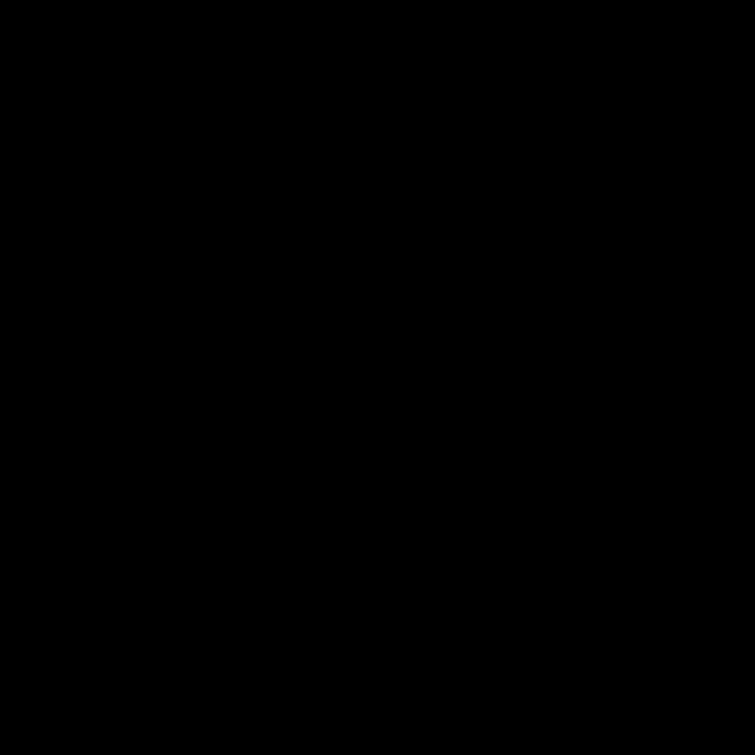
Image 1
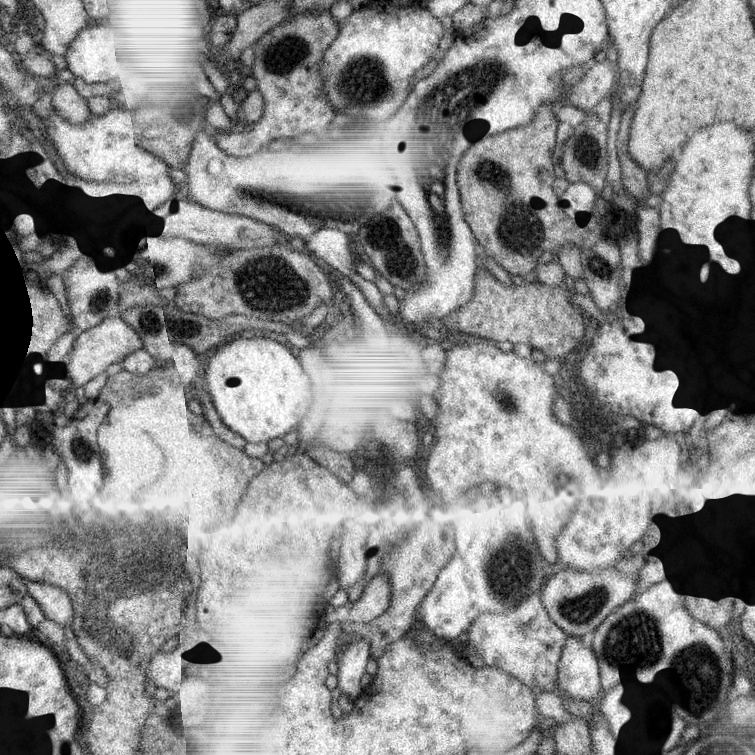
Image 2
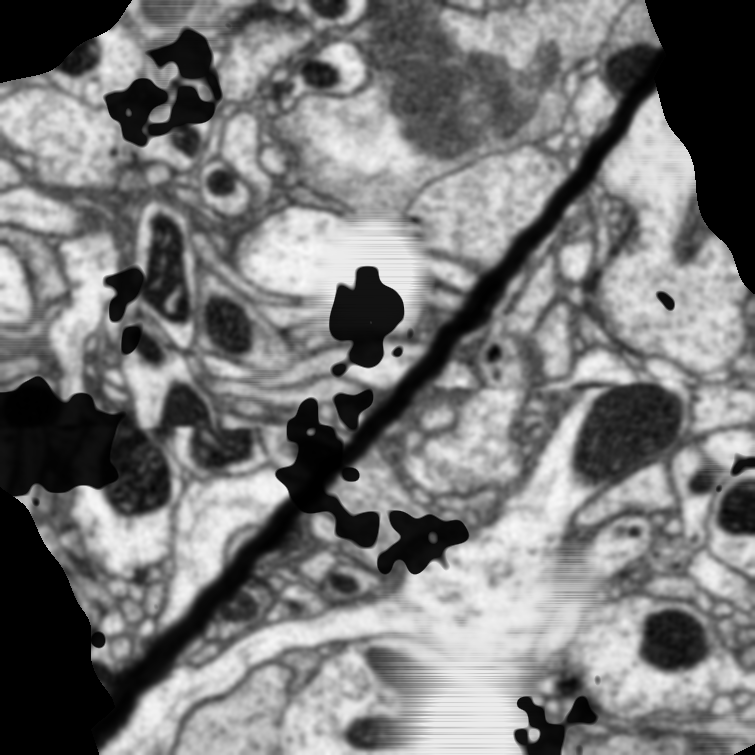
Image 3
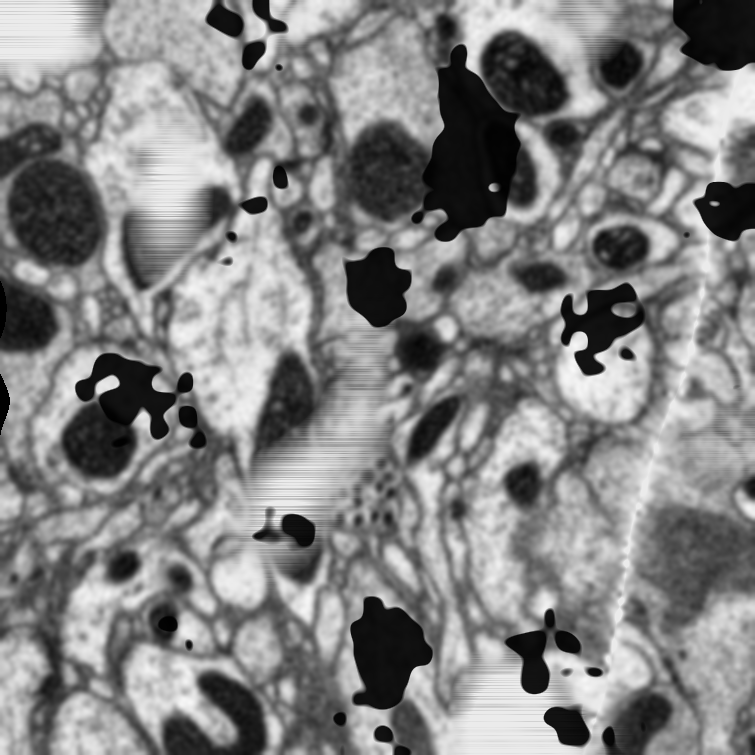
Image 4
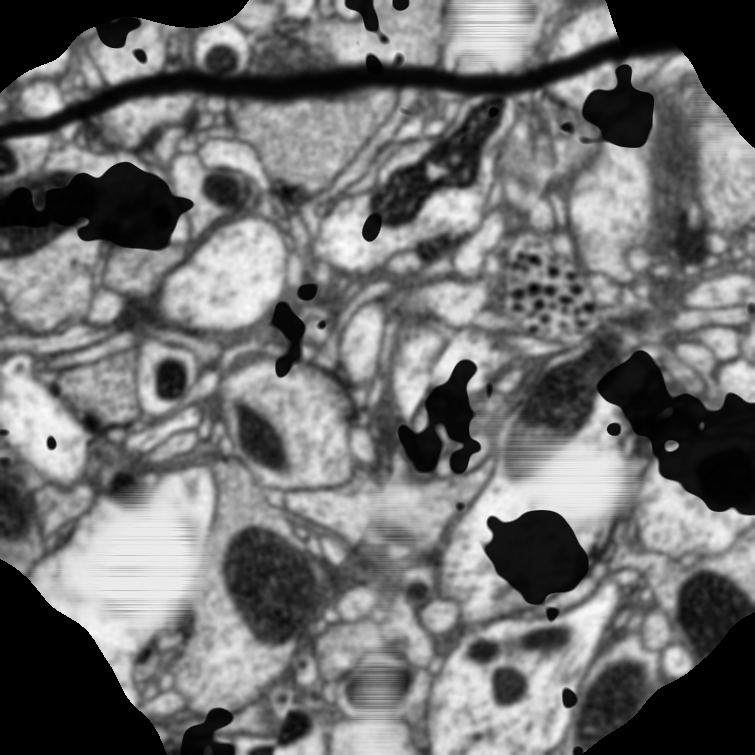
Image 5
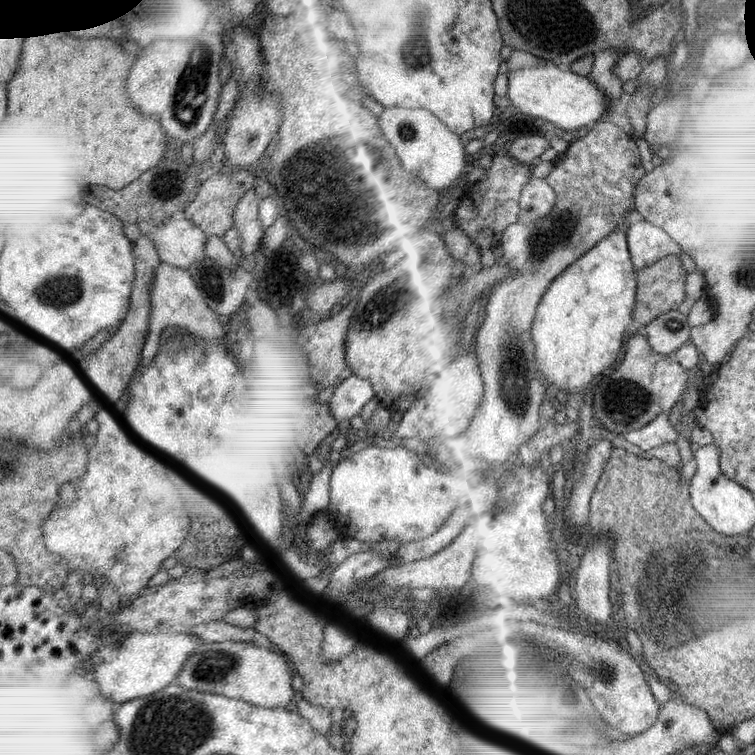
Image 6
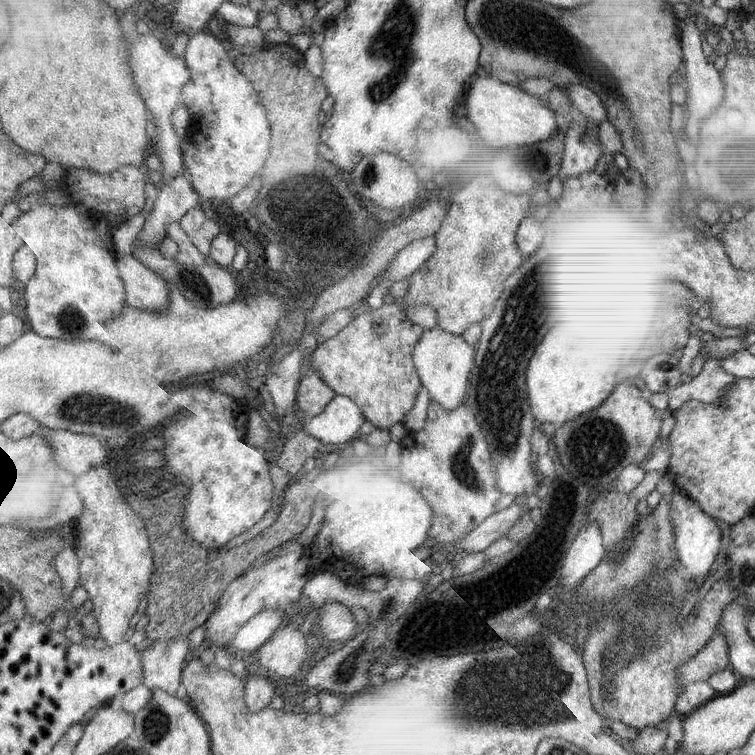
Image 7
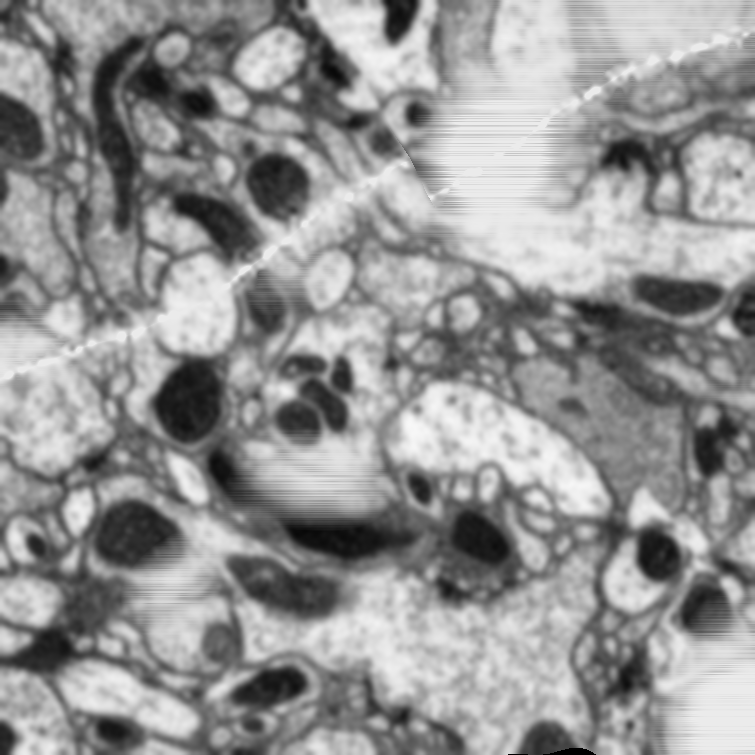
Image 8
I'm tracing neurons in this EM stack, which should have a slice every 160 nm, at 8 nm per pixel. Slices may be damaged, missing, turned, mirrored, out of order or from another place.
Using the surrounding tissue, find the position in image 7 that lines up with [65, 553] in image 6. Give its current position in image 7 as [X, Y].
[45, 600]

